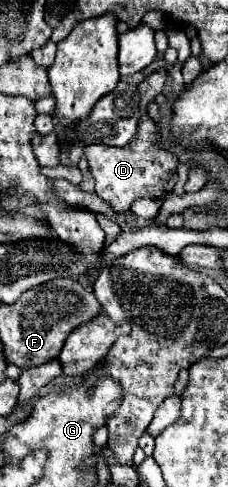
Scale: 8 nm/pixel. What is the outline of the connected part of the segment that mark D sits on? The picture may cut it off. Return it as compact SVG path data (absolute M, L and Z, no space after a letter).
M159 69L153 75L149 75L143 83L139 83L139 97L141 97L141 117L139 117L139 127L137 135L129 145L125 147L107 147L101 143L93 143L85 147L85 157L89 161L89 171L95 179L95 193L109 203L117 213L127 213L131 203L143 197L149 199L159 199L167 193L165 185L177 175L177 157L171 151L165 151L157 141L159 141L159 131L151 117L147 115L149 103L163 91L167 81L167 71Z

